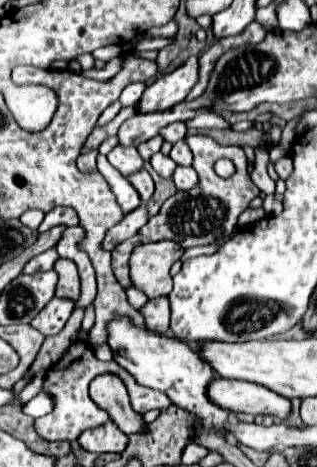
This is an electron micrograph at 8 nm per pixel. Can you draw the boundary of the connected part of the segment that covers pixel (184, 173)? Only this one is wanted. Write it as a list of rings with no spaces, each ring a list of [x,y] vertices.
[[[182,165],[176,167],[172,179],[174,179],[174,183],[176,183],[176,187],[178,187],[180,191],[188,191],[188,189],[192,189],[192,187],[198,183],[196,171],[194,171],[192,167],[182,167]]]

